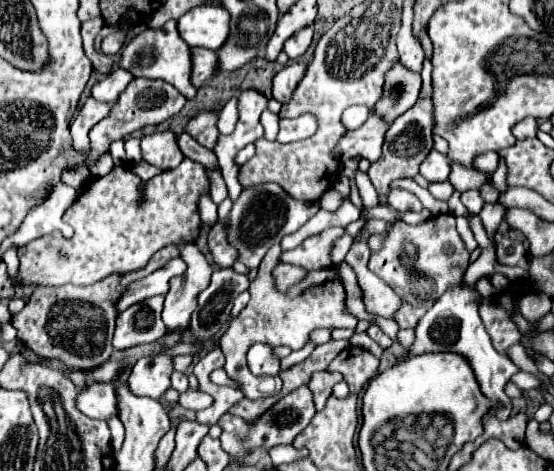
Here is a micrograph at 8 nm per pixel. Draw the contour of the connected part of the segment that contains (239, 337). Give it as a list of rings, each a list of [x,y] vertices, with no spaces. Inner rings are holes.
[[[279,244],[269,248],[269,254],[265,254],[265,258],[261,260],[257,278],[249,286],[251,298],[247,306],[239,312],[239,316],[235,316],[229,322],[229,328],[221,336],[221,344],[219,344],[227,358],[227,364],[225,364],[227,376],[239,384],[241,392],[249,400],[275,396],[282,388],[279,375],[275,377],[264,375],[264,378],[259,378],[250,372],[245,360],[245,352],[251,344],[263,342],[269,346],[287,346],[295,351],[305,346],[305,342],[309,340],[309,334],[317,328],[355,328],[357,326],[357,320],[345,310],[345,290],[339,284],[339,278],[333,278],[335,270],[317,270],[309,274],[309,278],[305,278],[305,282],[297,286],[299,292],[295,292],[295,296],[289,294],[289,298],[287,294],[273,290],[271,272],[279,260],[279,254],[281,254]]]

